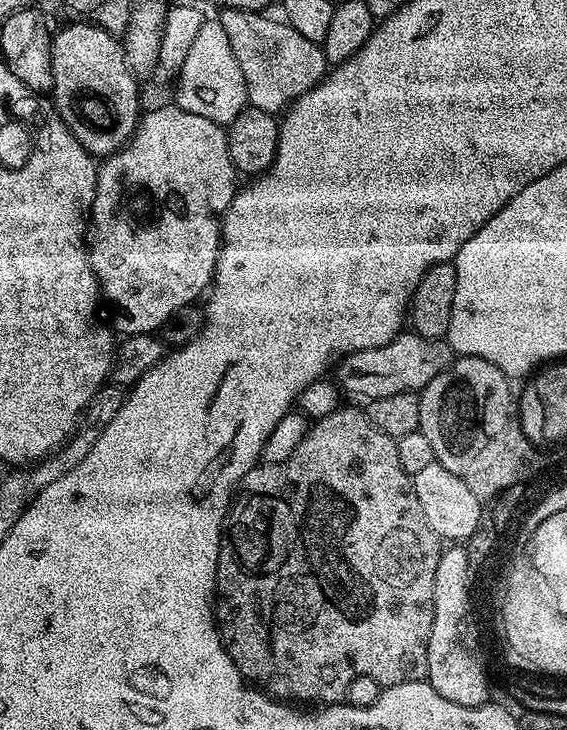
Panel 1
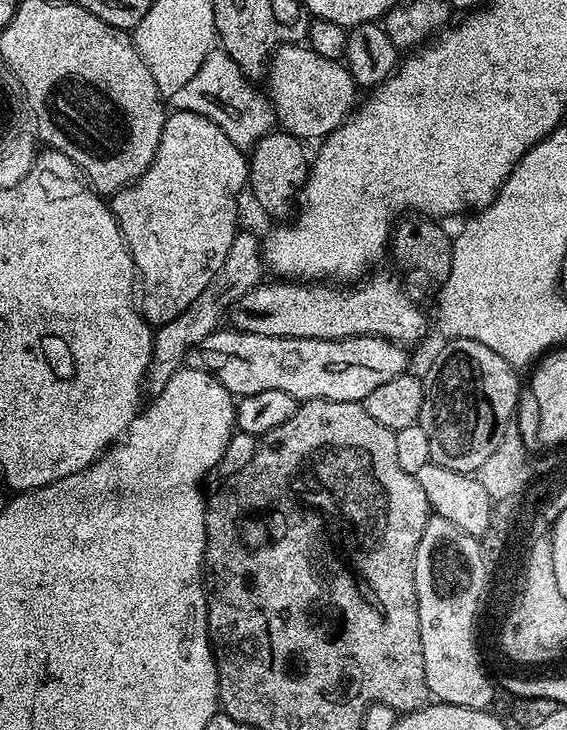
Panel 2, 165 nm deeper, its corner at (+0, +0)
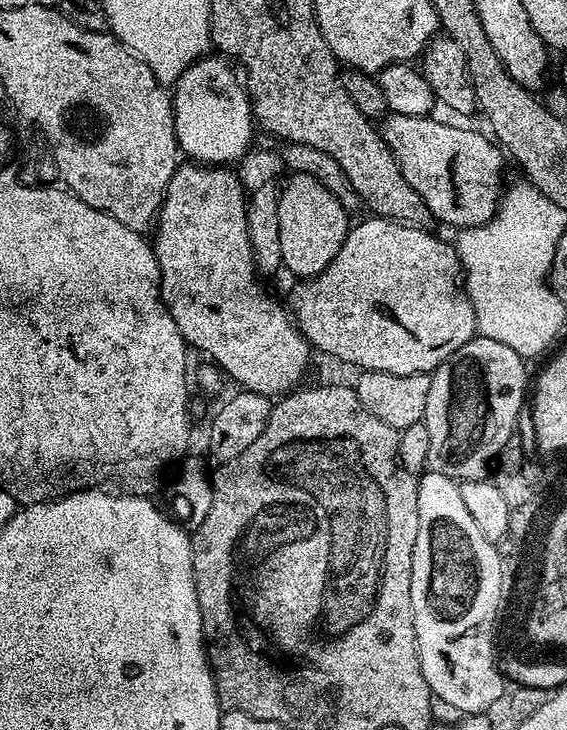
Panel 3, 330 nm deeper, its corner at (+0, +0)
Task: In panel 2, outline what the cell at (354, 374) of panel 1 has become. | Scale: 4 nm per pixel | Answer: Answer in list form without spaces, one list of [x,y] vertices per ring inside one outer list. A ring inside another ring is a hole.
[[[217,330],[202,338],[198,346],[188,351],[184,362],[187,367],[202,370],[222,382],[236,398],[262,394],[262,390],[286,390],[297,402],[363,402],[366,394],[371,394],[377,386],[391,382],[410,368],[409,349],[381,336],[323,340],[224,331]]]

